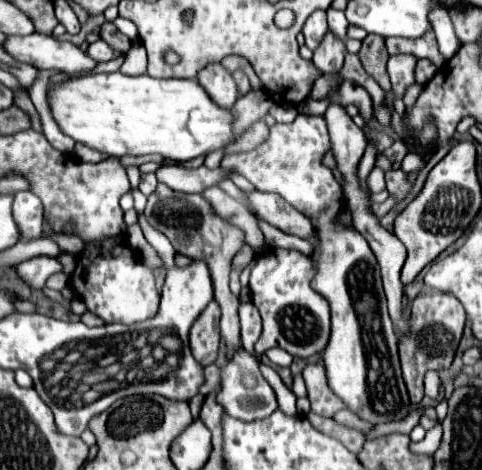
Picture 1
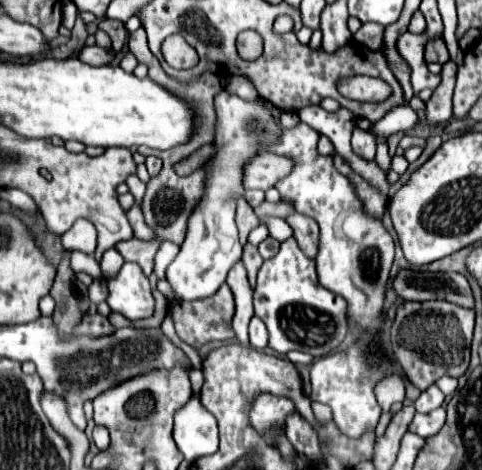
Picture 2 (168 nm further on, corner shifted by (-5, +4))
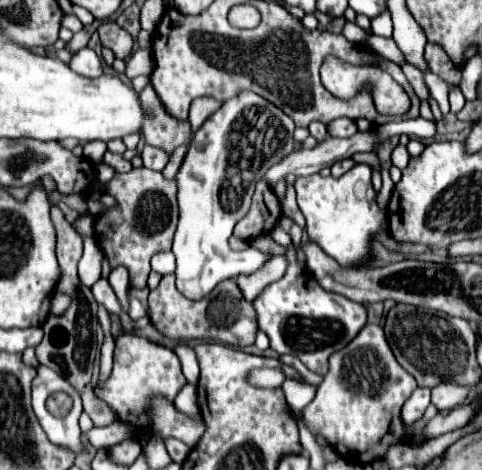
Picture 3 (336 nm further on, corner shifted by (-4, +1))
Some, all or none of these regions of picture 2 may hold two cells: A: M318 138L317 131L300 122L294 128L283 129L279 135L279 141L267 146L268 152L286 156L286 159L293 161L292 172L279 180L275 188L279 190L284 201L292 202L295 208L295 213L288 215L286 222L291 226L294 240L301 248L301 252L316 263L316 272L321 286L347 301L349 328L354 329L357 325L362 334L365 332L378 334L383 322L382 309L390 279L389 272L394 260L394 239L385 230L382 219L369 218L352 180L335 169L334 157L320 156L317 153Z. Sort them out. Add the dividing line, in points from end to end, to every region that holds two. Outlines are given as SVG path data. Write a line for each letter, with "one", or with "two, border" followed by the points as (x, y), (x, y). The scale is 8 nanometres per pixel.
A: two, border (295, 211), (311, 217), (318, 225), (319, 235), (315, 261)

